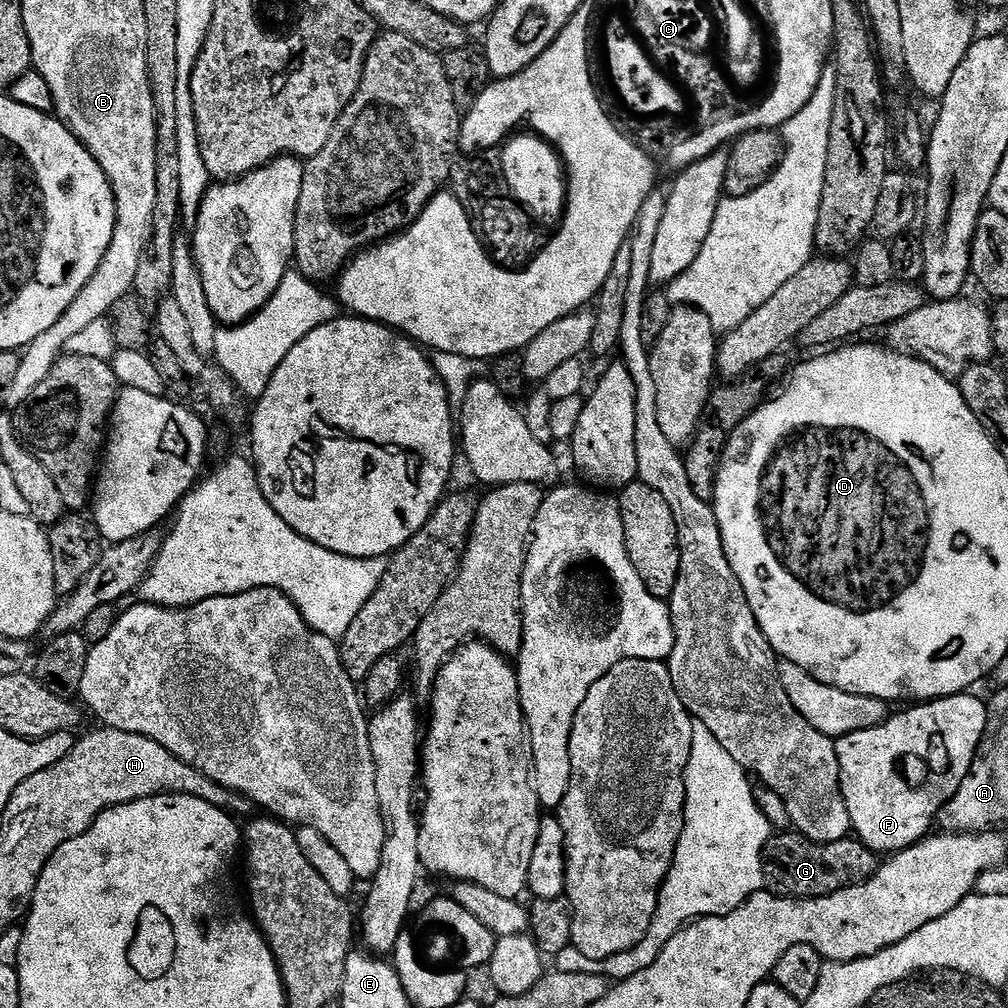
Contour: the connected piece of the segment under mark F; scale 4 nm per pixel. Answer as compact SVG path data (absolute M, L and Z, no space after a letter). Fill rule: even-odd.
M976 694L942 696L938 700L920 702L905 707L908 709L897 716L896 713L889 715L888 720L878 726L854 730L836 740L842 798L846 798L846 810L850 810L852 832L871 852L895 854L920 843L933 831L946 802L958 794L958 786L962 786L962 778L972 769L988 725L987 703L972 695Z

